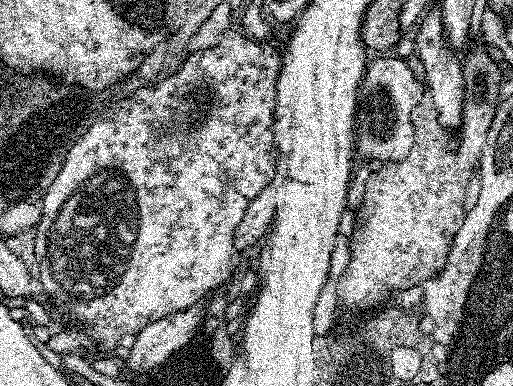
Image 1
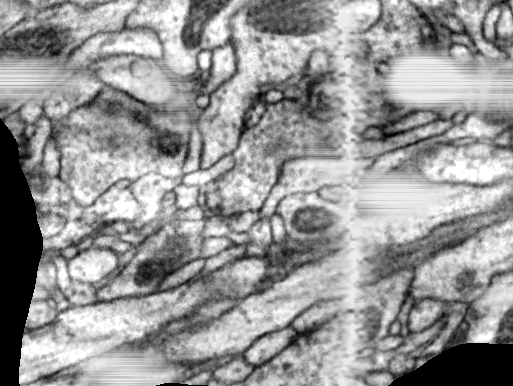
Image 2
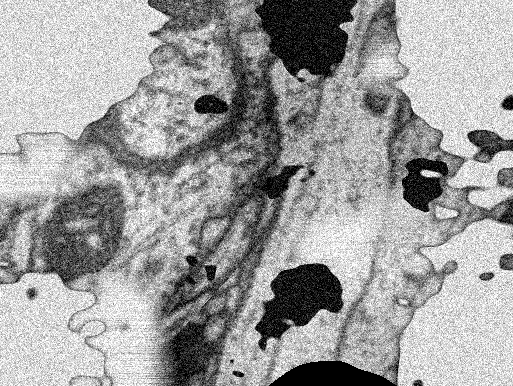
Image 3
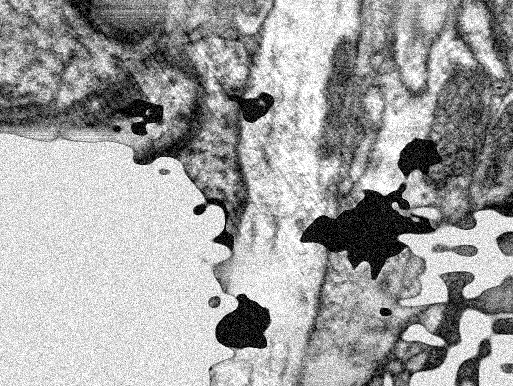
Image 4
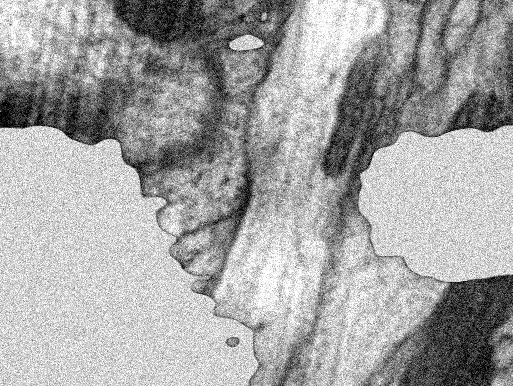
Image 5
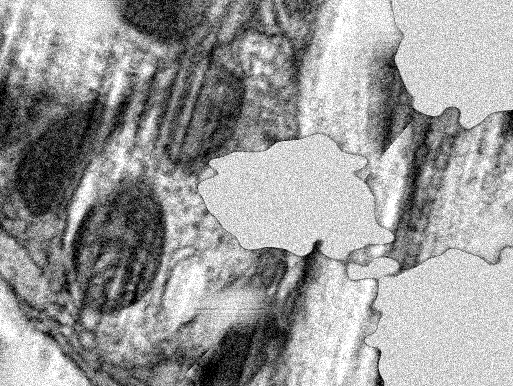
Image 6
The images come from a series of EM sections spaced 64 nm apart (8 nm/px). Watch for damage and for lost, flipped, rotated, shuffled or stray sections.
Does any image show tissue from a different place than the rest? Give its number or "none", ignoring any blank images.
2

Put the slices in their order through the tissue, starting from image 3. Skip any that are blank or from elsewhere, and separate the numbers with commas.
3, 5, 4, 6, 1

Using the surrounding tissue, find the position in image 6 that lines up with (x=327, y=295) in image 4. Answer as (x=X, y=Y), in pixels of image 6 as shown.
(x=411, y=255)

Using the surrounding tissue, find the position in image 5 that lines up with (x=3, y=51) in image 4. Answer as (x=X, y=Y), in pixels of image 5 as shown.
(x=24, y=25)

